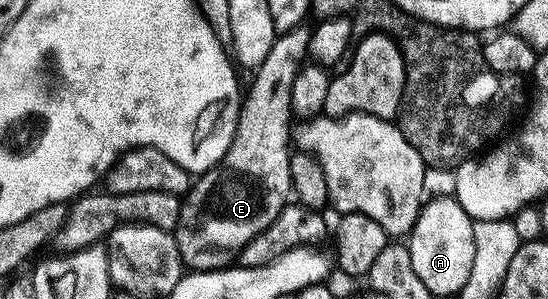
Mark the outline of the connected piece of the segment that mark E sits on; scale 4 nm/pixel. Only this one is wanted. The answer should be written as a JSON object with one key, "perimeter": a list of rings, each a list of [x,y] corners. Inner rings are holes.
{"perimeter":[[[300,26],[289,30],[288,32],[281,32],[276,35],[273,46],[269,50],[268,56],[265,57],[265,62],[261,62],[259,68],[254,69],[251,80],[251,85],[246,85],[245,95],[242,97],[239,106],[239,121],[237,122],[237,130],[233,134],[233,142],[229,146],[229,150],[225,154],[225,158],[221,158],[221,162],[217,166],[213,166],[208,172],[202,173],[192,183],[191,191],[186,196],[182,197],[179,206],[179,221],[173,233],[179,253],[183,259],[184,265],[188,269],[198,270],[200,272],[211,272],[214,268],[226,268],[232,263],[233,257],[244,248],[247,243],[253,238],[257,238],[257,234],[261,234],[273,221],[281,214],[281,210],[287,207],[289,201],[292,199],[293,193],[291,190],[291,175],[289,174],[289,162],[293,155],[293,113],[291,111],[291,91],[293,90],[293,78],[297,78],[300,68],[303,67],[305,61],[308,59],[307,51],[309,50],[309,38],[311,37],[311,28],[307,26]]]}

